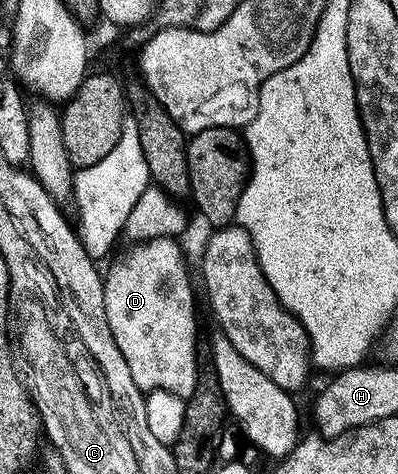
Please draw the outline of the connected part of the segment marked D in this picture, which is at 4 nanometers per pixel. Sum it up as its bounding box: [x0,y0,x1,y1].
[104,237,200,399]

